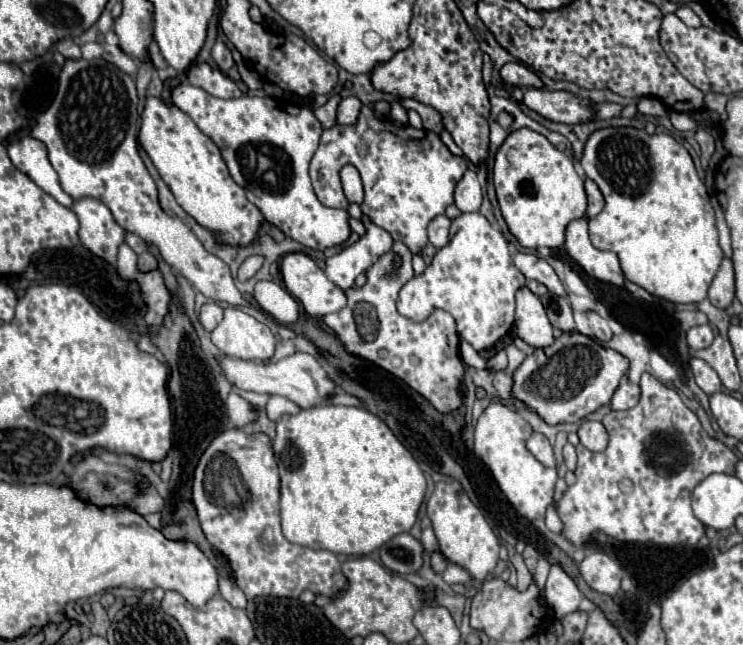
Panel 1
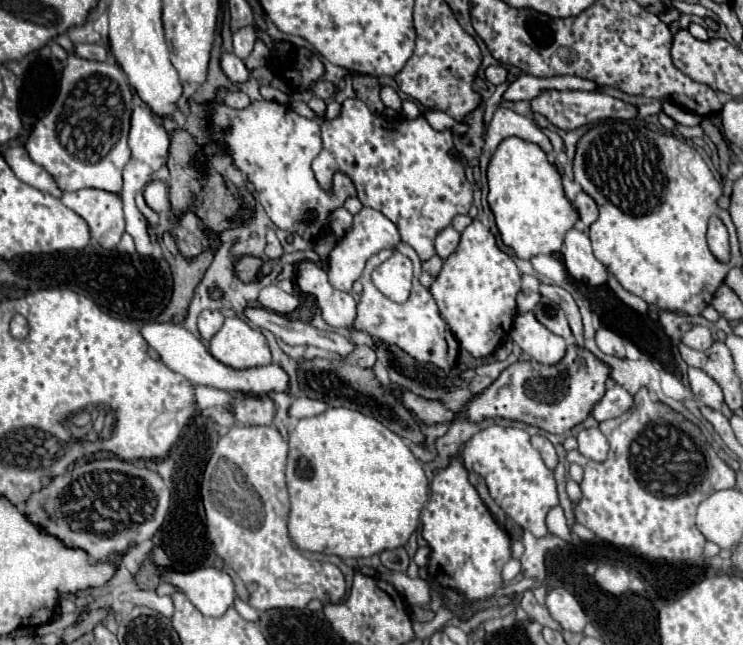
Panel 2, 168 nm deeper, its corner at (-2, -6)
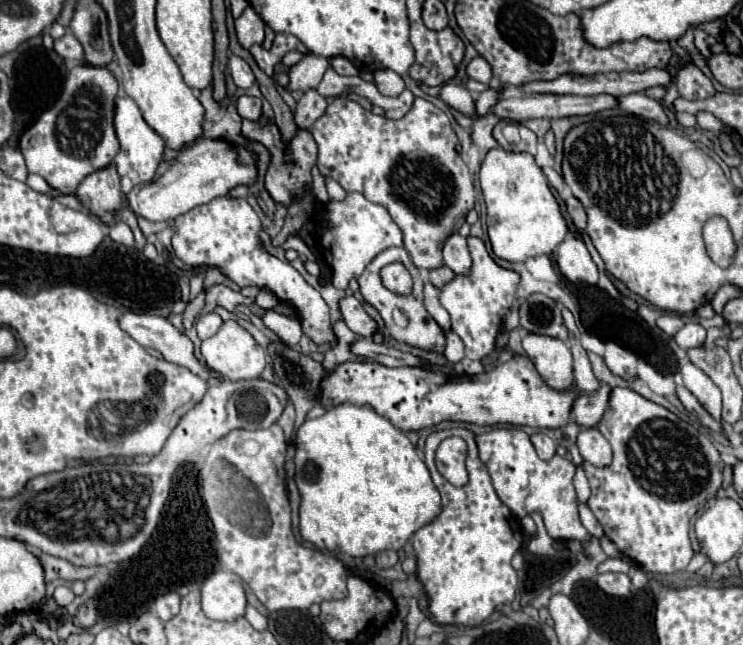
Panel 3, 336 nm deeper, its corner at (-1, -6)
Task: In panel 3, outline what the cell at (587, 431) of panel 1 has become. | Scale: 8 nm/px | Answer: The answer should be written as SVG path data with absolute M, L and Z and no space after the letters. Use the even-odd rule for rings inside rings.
M583 429L577 437L577 447L585 461L595 467L605 467L611 463L611 445L597 429Z

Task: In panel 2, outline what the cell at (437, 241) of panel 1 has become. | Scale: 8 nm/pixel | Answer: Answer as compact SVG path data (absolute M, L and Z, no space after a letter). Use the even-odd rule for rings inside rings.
M454 227L442 229L442 231L436 235L436 241L434 241L436 253L438 253L442 259L446 259L450 253L456 251L458 241L460 241L460 233L458 233Z

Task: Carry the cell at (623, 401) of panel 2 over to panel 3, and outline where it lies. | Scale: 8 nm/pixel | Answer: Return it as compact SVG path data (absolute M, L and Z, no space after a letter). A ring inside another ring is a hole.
M601 385L601 389L593 395L579 395L571 409L575 423L581 427L595 427L601 421L605 407L609 405L609 391L609 385Z

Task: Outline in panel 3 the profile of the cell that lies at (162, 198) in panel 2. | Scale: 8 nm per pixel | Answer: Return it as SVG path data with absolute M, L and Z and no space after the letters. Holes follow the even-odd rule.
M203 137L197 143L183 147L175 159L163 161L151 183L133 187L125 199L127 207L149 221L173 221L177 215L191 211L197 205L209 203L215 197L227 195L233 187L253 185L257 181L257 155L245 147L235 147L225 139Z

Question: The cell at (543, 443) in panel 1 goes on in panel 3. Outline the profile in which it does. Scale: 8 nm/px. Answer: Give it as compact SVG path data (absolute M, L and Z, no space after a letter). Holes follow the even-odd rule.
M535 433L535 435L531 435L531 443L535 445L535 451L537 451L537 455L539 455L541 459L551 459L551 457L555 455L557 445L555 445L553 439L547 437L545 433Z

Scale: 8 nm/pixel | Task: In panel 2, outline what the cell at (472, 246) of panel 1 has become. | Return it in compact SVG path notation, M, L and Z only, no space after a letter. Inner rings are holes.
M478 219L464 229L458 249L444 261L440 275L430 287L430 293L442 317L450 323L460 347L474 357L490 355L512 329L518 291L520 269L514 259L498 247L490 229L486 229Z

